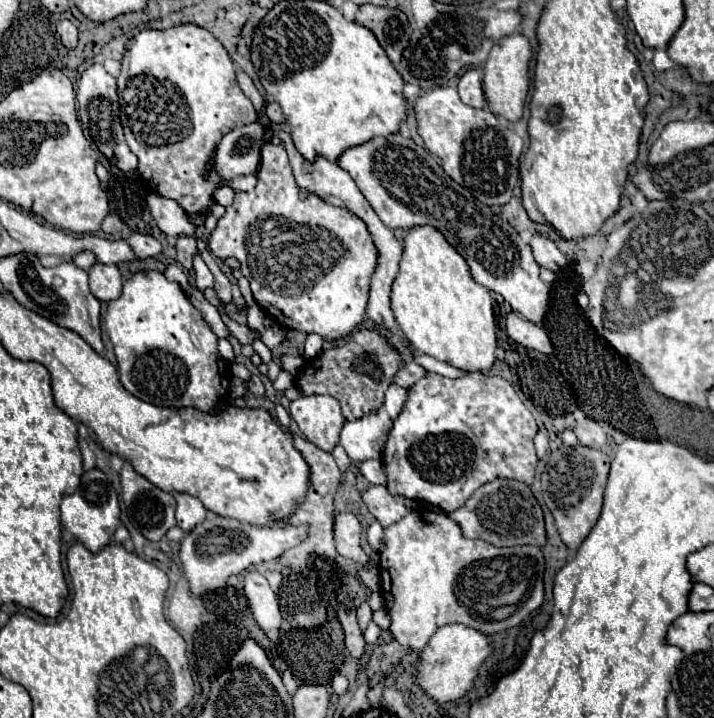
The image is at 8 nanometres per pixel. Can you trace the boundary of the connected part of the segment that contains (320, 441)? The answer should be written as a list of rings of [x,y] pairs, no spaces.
[[[304,395],[291,402],[289,412],[293,412],[293,420],[307,440],[325,452],[331,450],[331,436],[337,436],[337,424],[343,426],[345,422],[341,404],[329,395]]]

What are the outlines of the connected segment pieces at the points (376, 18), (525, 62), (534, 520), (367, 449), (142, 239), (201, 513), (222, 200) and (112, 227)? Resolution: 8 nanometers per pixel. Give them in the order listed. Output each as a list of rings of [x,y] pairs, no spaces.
[[[363,4],[357,10],[357,24],[369,28],[375,34],[377,42],[387,52],[393,66],[401,64],[401,54],[409,46],[411,38],[407,16],[401,10]]]
[[[519,32],[509,34],[509,36],[501,38],[501,42],[493,44],[489,58],[485,62],[485,78],[483,78],[483,92],[485,92],[487,108],[493,114],[501,114],[511,122],[515,122],[523,116],[525,100],[529,94],[529,60],[531,60],[531,56],[533,56],[531,44]]]
[[[497,478],[489,484],[483,484],[459,510],[453,514],[445,514],[453,518],[453,522],[459,524],[465,538],[479,538],[485,540],[497,548],[503,546],[545,546],[545,522],[541,506],[537,504],[535,496],[531,494],[529,486],[517,480],[505,480]]]
[[[381,408],[379,412],[369,414],[361,420],[347,422],[341,430],[339,444],[345,448],[347,456],[355,462],[381,458],[389,436],[389,428],[391,428],[391,418],[387,410]]]
[[[131,234],[129,238],[131,248],[139,258],[157,258],[163,252],[163,244],[157,242],[153,236],[143,236],[143,234]]]
[[[175,494],[175,500],[177,500],[177,526],[183,530],[183,532],[189,532],[193,530],[193,526],[201,524],[205,520],[205,506],[189,496],[189,494]]]
[[[219,186],[217,192],[215,192],[215,200],[217,200],[221,206],[231,206],[233,196],[235,196],[235,192],[231,190],[231,186]]]
[[[107,216],[107,218],[103,220],[101,230],[107,232],[107,234],[113,234],[113,236],[119,236],[121,230],[123,230],[123,222],[121,222],[117,216]]]

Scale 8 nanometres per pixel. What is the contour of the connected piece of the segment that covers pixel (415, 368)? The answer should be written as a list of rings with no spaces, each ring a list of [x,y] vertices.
[[[403,362],[403,366],[401,366],[401,368],[397,370],[397,374],[393,376],[393,382],[395,382],[397,386],[409,388],[409,386],[413,386],[417,380],[421,380],[425,374],[427,374],[427,372],[425,372],[419,364],[415,364],[415,362]]]

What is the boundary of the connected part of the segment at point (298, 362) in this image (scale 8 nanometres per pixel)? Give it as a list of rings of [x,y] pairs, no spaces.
[[[283,354],[283,356],[281,356],[281,364],[283,364],[283,370],[287,370],[291,376],[297,378],[301,366],[305,364],[305,358],[303,358],[303,356],[289,356],[289,354]]]

